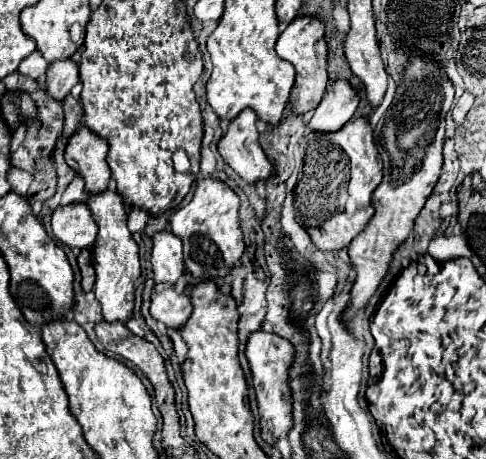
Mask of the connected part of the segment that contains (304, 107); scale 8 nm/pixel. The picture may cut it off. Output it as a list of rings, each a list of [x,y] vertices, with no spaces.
[[[297,16],[279,36],[275,52],[289,60],[295,66],[295,84],[291,88],[291,96],[289,96],[289,108],[295,114],[305,114],[309,110],[315,110],[317,104],[323,98],[323,92],[327,88],[327,46],[325,46],[325,38],[323,38],[325,30],[323,24],[317,18],[307,18],[307,16]]]

